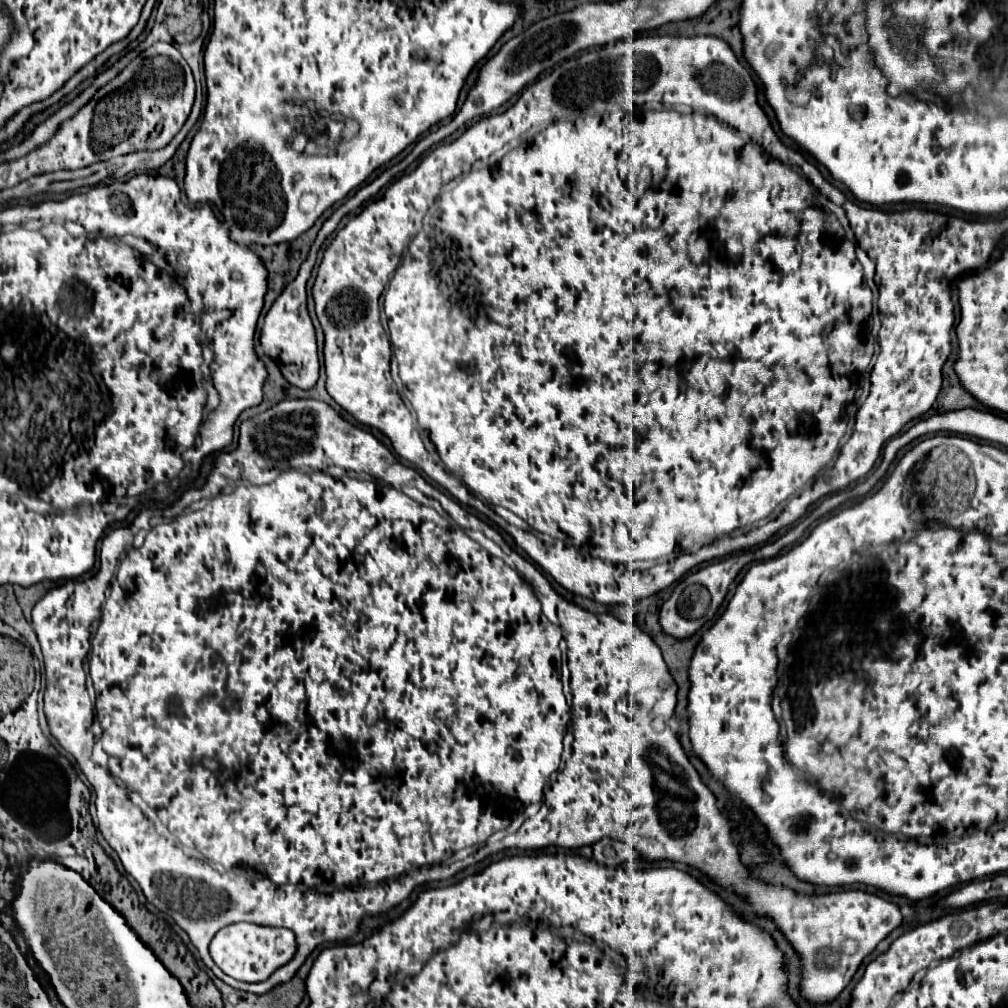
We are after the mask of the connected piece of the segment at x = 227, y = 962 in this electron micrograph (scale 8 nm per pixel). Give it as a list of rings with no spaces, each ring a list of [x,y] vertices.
[[[234,923],[220,929],[212,943],[210,955],[214,963],[230,977],[246,983],[260,983],[266,981],[278,967],[286,965],[286,961],[296,951],[294,933],[280,927],[262,927],[254,923]]]

